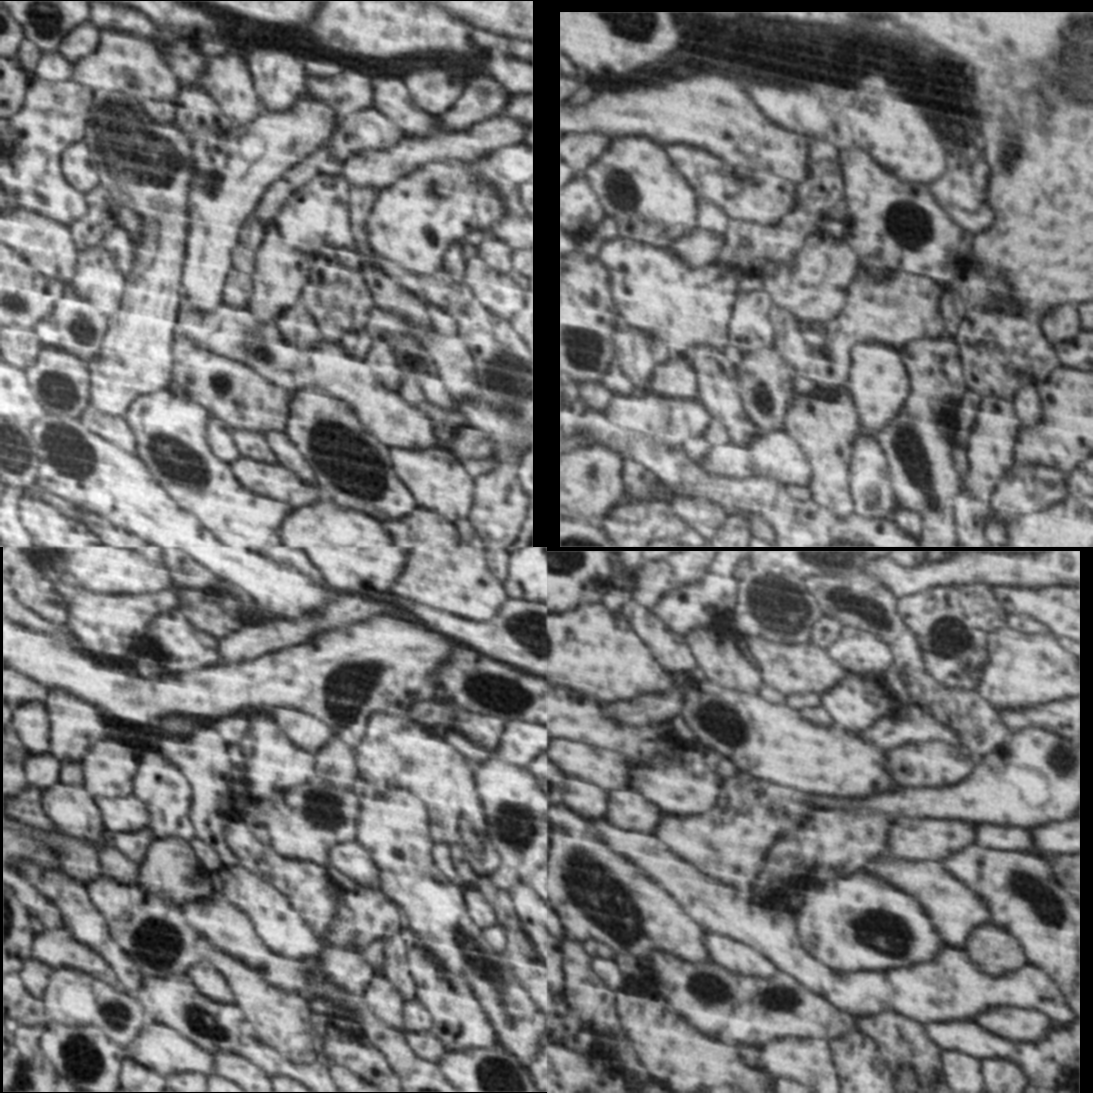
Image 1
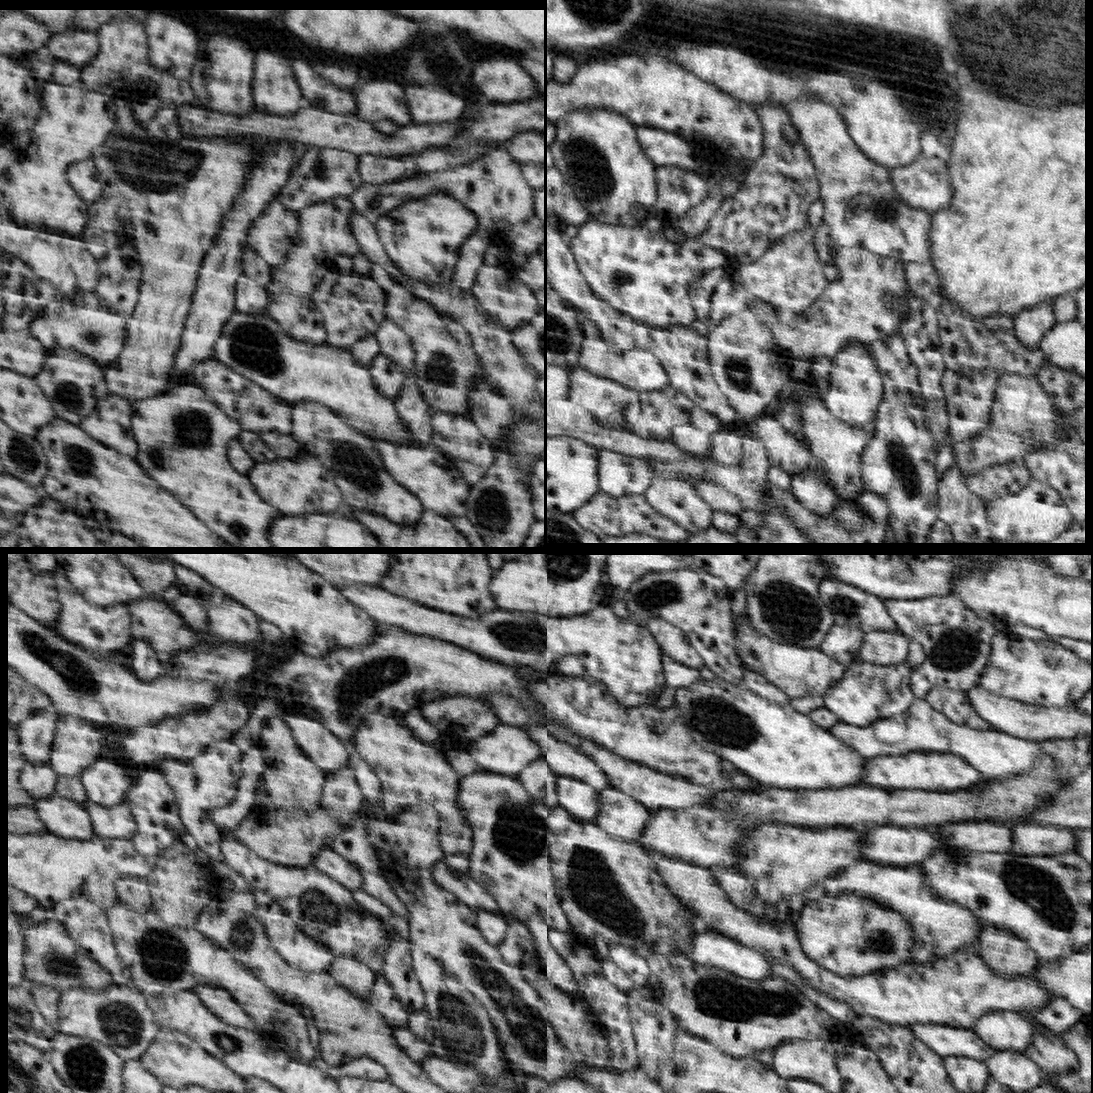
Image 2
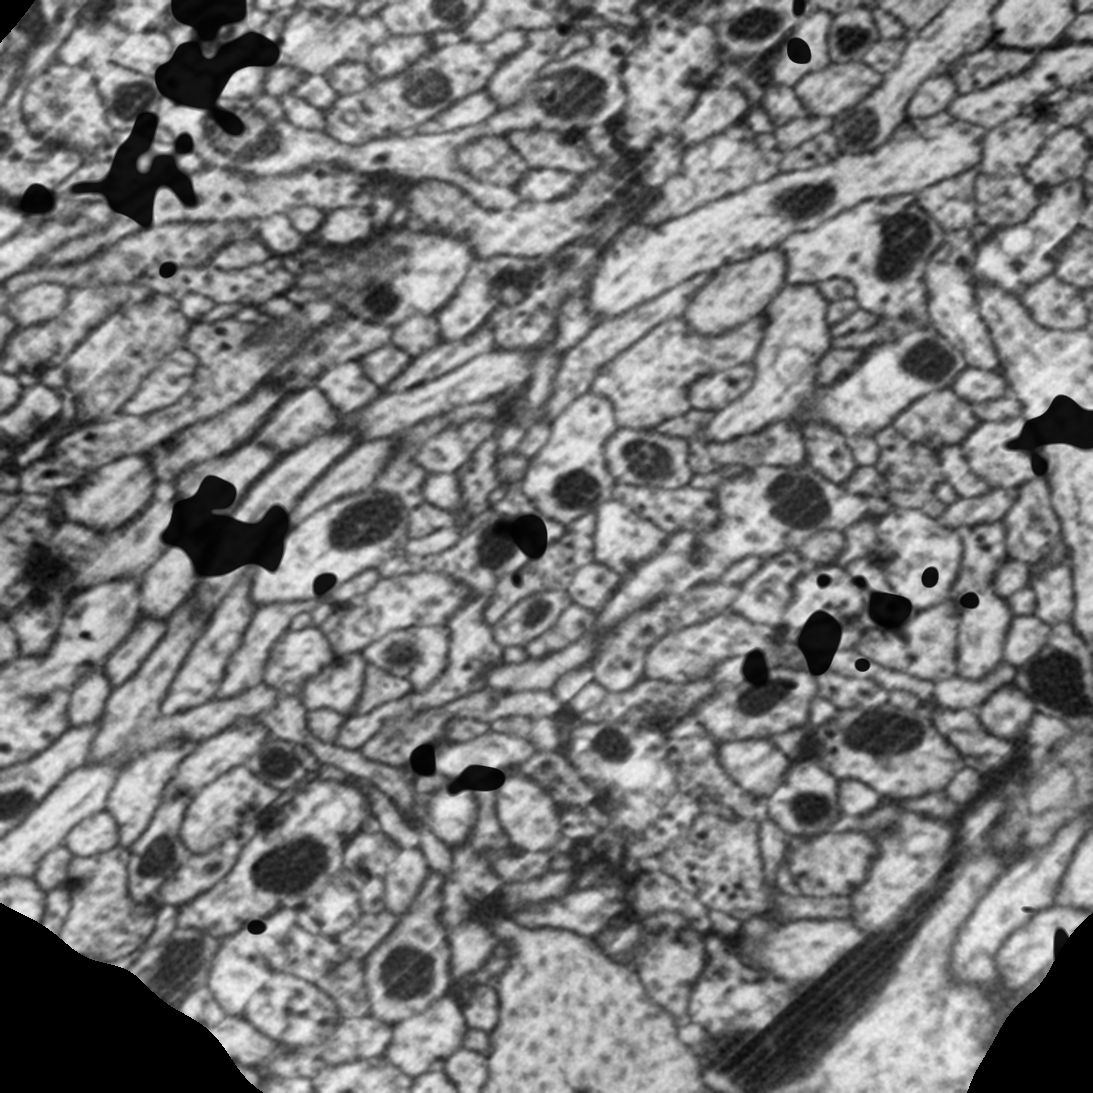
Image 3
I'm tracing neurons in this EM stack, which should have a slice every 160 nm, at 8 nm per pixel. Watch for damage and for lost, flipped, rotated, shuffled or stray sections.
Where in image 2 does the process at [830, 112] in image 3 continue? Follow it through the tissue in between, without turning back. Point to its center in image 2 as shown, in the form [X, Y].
[89, 562]

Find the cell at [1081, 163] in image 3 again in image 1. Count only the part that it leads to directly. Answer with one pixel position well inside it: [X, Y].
[20, 346]

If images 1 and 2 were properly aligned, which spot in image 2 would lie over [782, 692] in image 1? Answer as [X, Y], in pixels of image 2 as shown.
[793, 696]

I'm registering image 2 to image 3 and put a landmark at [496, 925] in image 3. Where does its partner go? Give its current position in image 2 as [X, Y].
[953, 366]

